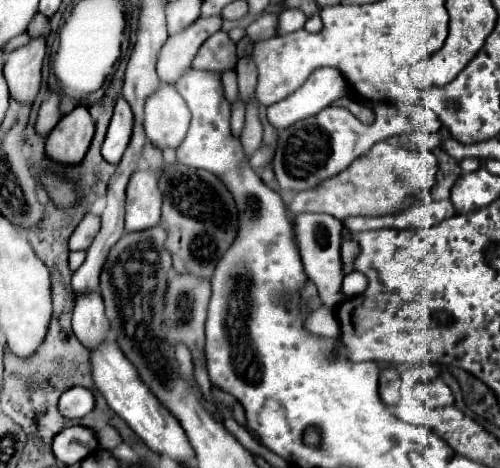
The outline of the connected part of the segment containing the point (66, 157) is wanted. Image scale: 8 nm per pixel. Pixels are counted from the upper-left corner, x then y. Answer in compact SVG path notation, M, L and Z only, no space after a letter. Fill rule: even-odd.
M76 107L72 113L64 115L60 123L46 137L46 157L62 165L78 165L92 141L94 121L88 113L88 107ZM80 119L86 119L86 125L80 125Z

